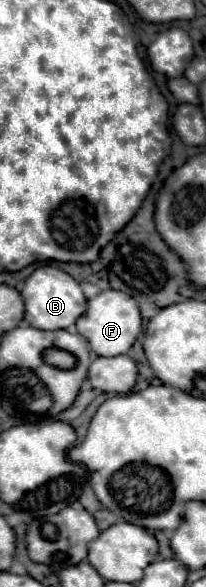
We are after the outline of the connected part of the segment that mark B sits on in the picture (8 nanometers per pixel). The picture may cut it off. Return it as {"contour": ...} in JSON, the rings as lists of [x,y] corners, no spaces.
{"contour":[[[39,266],[27,280],[21,290],[25,298],[25,320],[37,330],[61,330],[75,324],[79,316],[87,310],[87,300],[81,292],[81,286],[67,272],[53,266]]]}

